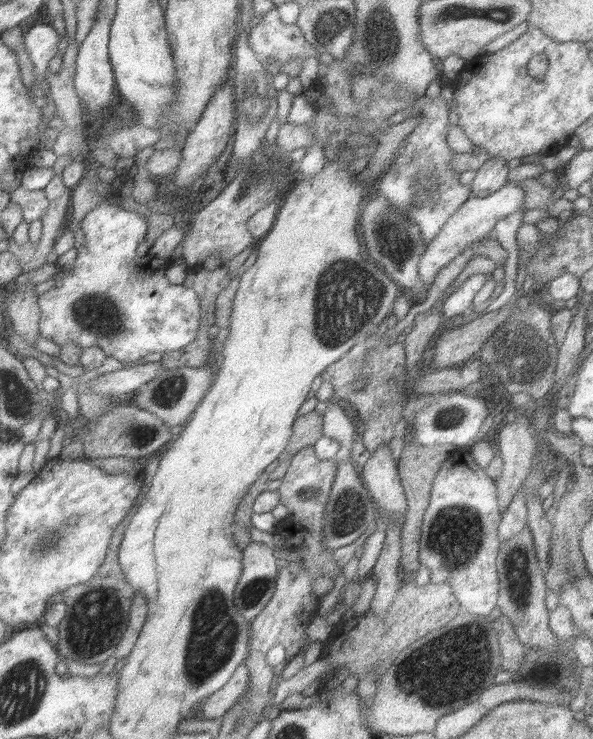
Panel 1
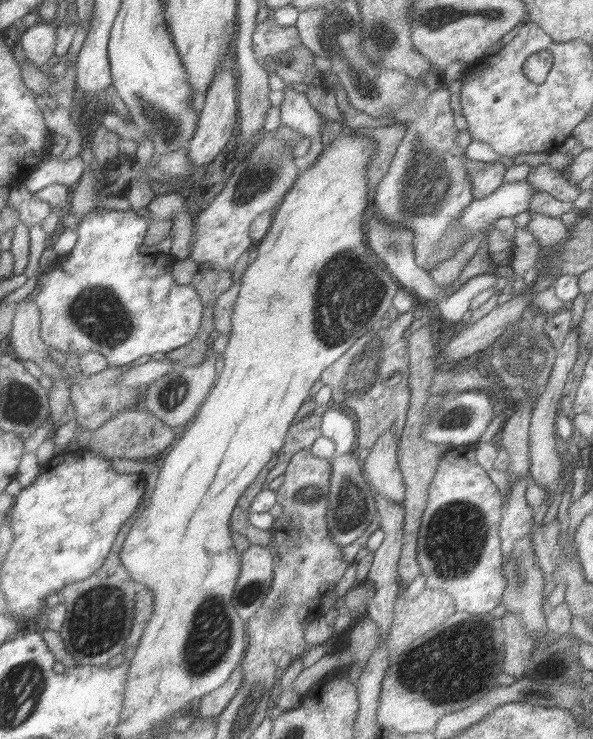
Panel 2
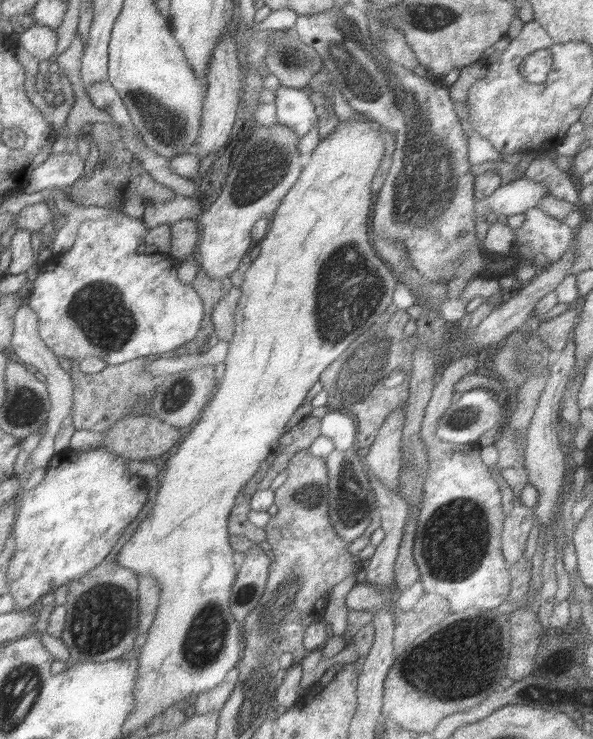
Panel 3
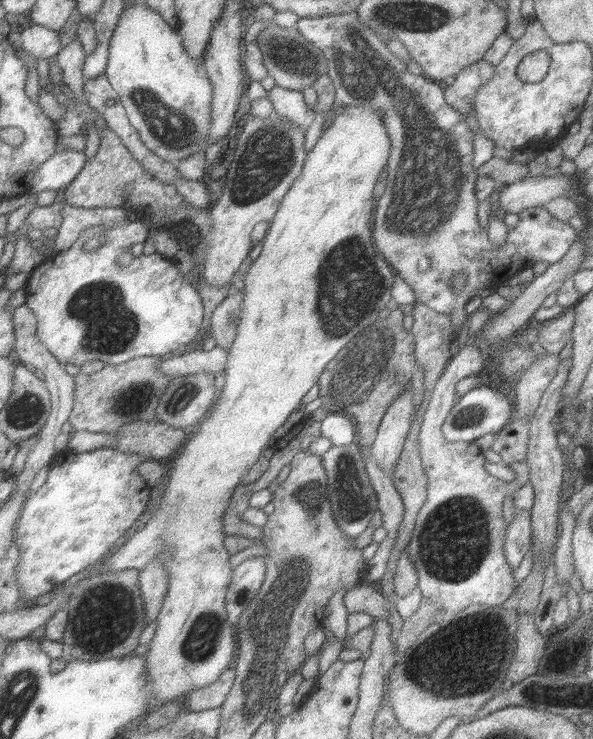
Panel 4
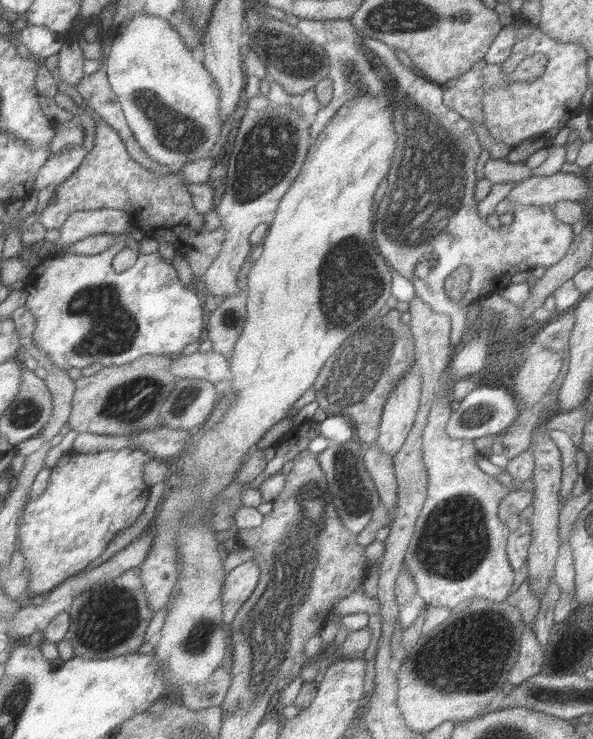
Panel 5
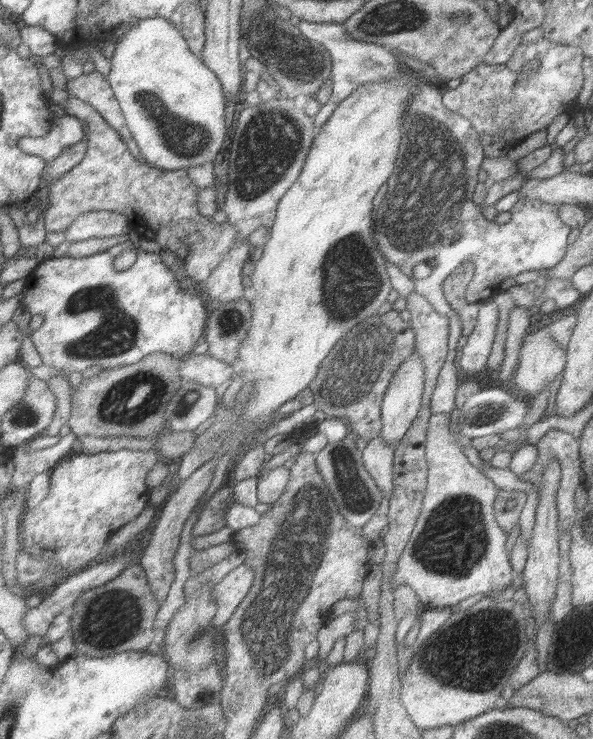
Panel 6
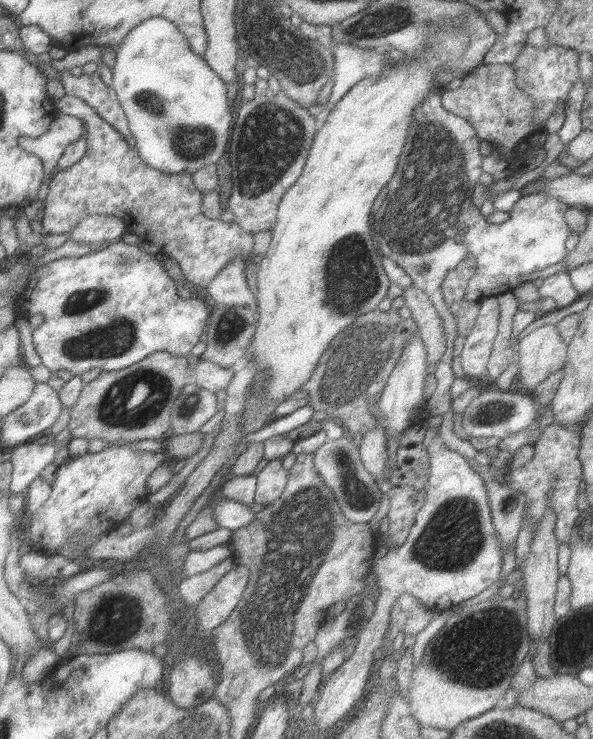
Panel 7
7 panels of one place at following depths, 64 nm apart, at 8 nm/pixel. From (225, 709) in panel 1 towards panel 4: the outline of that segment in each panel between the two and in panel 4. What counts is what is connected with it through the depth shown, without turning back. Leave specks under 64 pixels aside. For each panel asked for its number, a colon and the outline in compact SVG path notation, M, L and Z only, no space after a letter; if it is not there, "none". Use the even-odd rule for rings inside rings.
2: M239 666L237 672L233 674L233 678L229 678L229 682L225 682L225 686L221 686L221 690L215 690L213 694L209 694L207 698L201 700L199 716L219 720L227 712L229 704L241 694L243 682L245 682L245 668Z
3: M235 668L233 674L229 674L229 678L227 678L217 690L199 694L197 704L195 704L197 716L205 716L205 714L221 714L221 710L223 710L225 704L233 698L233 692L237 690L239 684L241 684L241 670Z
4: M229 668L221 682L215 682L213 686L207 686L207 688L201 688L201 690L195 690L189 694L189 708L191 712L209 712L209 710L217 710L221 706L225 706L235 682L237 682L237 668Z

